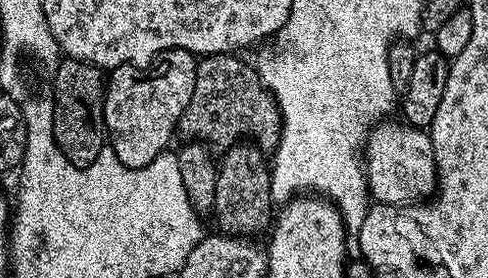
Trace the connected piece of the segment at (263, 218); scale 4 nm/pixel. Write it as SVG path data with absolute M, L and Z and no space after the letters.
M239 143L230 146L221 154L217 162L218 178L216 179L216 195L214 196L214 208L212 217L218 220L218 225L223 234L231 237L245 237L247 239L257 238L257 233L265 234L272 225L272 202L270 199L270 171L271 166L268 159L259 146L253 143Z

